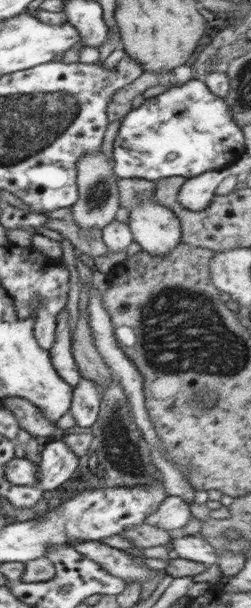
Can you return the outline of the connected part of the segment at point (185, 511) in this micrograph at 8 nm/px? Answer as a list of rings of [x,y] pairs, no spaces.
[[[167,495],[158,511],[146,517],[144,523],[175,533],[186,526],[190,519],[192,519],[190,505],[181,497]]]

